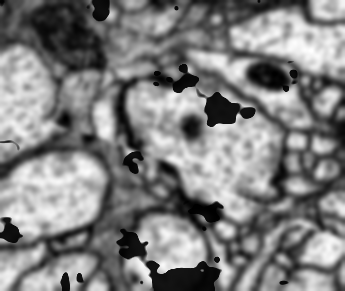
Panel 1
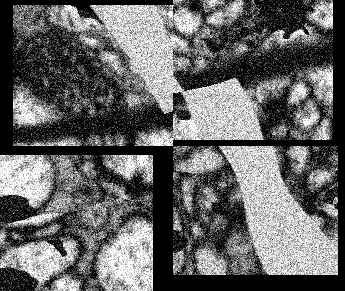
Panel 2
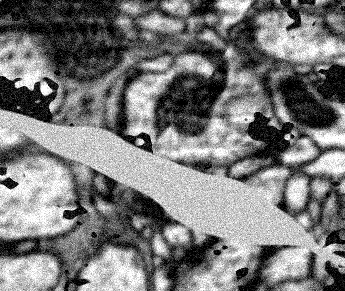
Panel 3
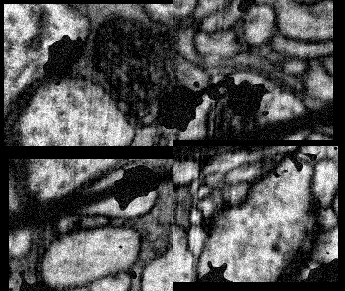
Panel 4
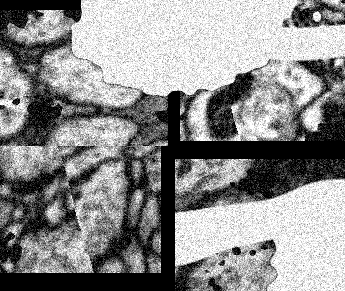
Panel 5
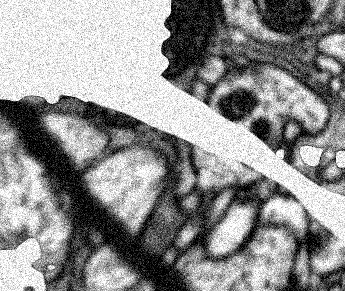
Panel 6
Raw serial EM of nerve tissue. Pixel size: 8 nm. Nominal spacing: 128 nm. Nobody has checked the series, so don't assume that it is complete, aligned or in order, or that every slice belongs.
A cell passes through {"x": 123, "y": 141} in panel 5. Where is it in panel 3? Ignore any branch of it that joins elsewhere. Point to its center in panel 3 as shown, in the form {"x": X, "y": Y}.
{"x": 3, "y": 283}

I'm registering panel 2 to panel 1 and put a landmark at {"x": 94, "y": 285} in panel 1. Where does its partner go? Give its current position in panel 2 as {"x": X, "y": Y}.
{"x": 59, "y": 280}

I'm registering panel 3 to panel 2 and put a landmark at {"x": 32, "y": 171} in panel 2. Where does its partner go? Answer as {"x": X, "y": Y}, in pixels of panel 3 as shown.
{"x": 43, "y": 198}

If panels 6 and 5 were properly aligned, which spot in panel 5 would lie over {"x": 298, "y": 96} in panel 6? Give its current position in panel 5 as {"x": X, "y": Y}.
{"x": 296, "y": 71}

